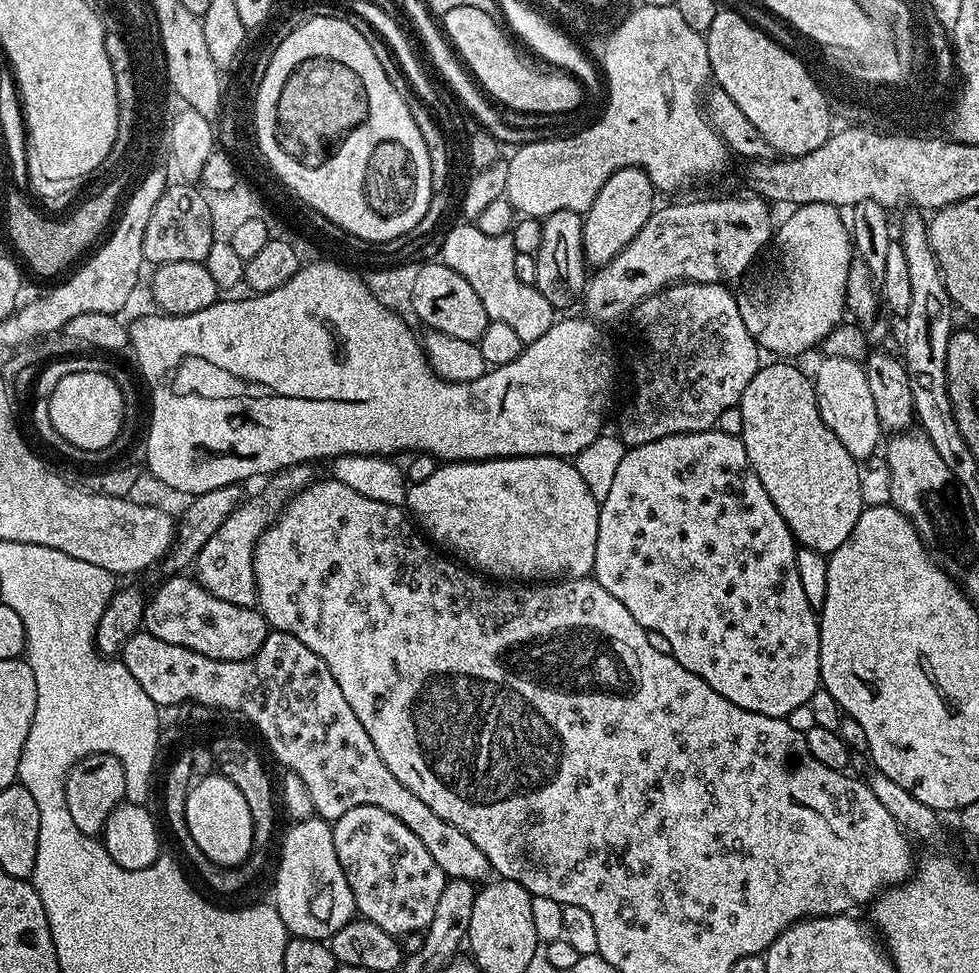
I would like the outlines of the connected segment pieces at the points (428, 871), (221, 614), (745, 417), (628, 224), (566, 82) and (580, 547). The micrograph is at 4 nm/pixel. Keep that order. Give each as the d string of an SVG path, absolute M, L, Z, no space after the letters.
M354 806L342 818L331 821L331 826L334 854L338 854L338 866L350 882L357 913L397 938L428 929L442 899L446 877L430 850L422 846L422 838L406 822L378 810L378 806Z
M172 574L169 580L157 590L147 601L144 609L144 628L154 638L162 638L166 642L174 642L178 646L186 646L186 650L194 650L198 654L206 654L206 658L219 660L241 660L250 658L266 642L270 625L264 618L264 613L255 607L243 608L234 602L226 602L222 598L214 598L188 574Z
M792 362L765 363L750 378L750 386L742 394L738 405L740 412L739 435L744 442L744 449L750 458L750 466L754 474L758 474L758 482L770 494L770 502L778 506L778 514L792 531L797 545L815 552L831 554L850 538L850 530L854 530L854 522L863 514L865 504L859 489L861 465L847 452L846 447L834 436L819 413L815 400L815 386L809 373L795 368Z
M623 168L610 178L598 190L598 198L594 198L588 211L583 213L584 233L584 258L589 265L601 266L610 262L634 238L647 219L657 207L658 193L650 178L641 168Z
M459 6L442 16L445 36L463 67L472 73L481 89L497 105L505 104L516 112L533 112L536 118L552 118L548 116L560 116L563 112L574 111L586 97L580 81L566 71L549 70L539 63L536 65L523 60L519 50L512 45L513 37L496 19L495 15L471 6Z
M511 456L501 460L444 462L436 467L440 468L434 469L425 480L420 480L416 485L412 484L407 489L406 501L406 508L411 519L419 525L423 535L433 545L439 546L445 553L451 554L457 561L467 565L469 569L475 570L488 578L499 578L504 582L559 582L592 576L594 550L598 542L600 505L594 498L594 494L590 494L590 486L586 486L586 482L582 482L582 474L578 474L575 463L571 459L558 456Z

